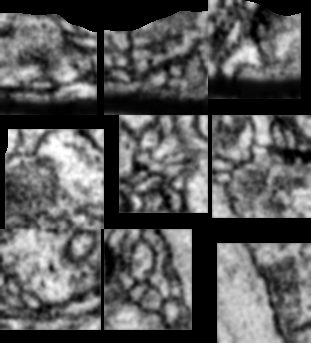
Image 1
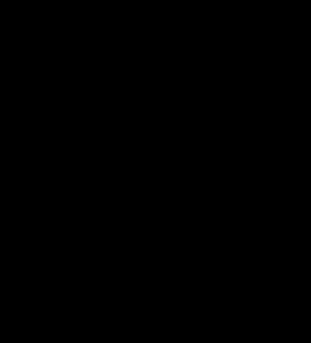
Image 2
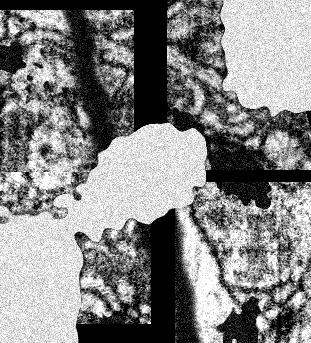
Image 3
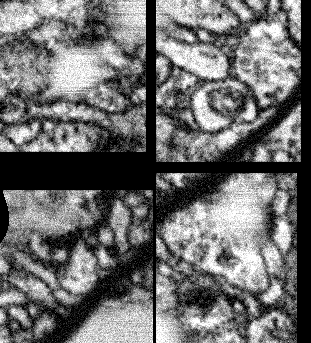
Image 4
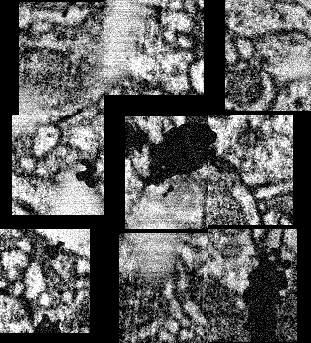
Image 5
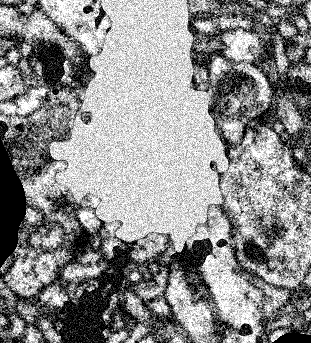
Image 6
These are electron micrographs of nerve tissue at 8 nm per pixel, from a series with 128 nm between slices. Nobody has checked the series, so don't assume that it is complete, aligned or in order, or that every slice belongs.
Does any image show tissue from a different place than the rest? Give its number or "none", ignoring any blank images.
none

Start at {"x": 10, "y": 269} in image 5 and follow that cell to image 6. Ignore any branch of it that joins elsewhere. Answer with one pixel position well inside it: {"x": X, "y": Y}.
{"x": 56, "y": 297}

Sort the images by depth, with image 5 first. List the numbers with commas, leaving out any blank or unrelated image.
5, 4, 6, 3, 1

